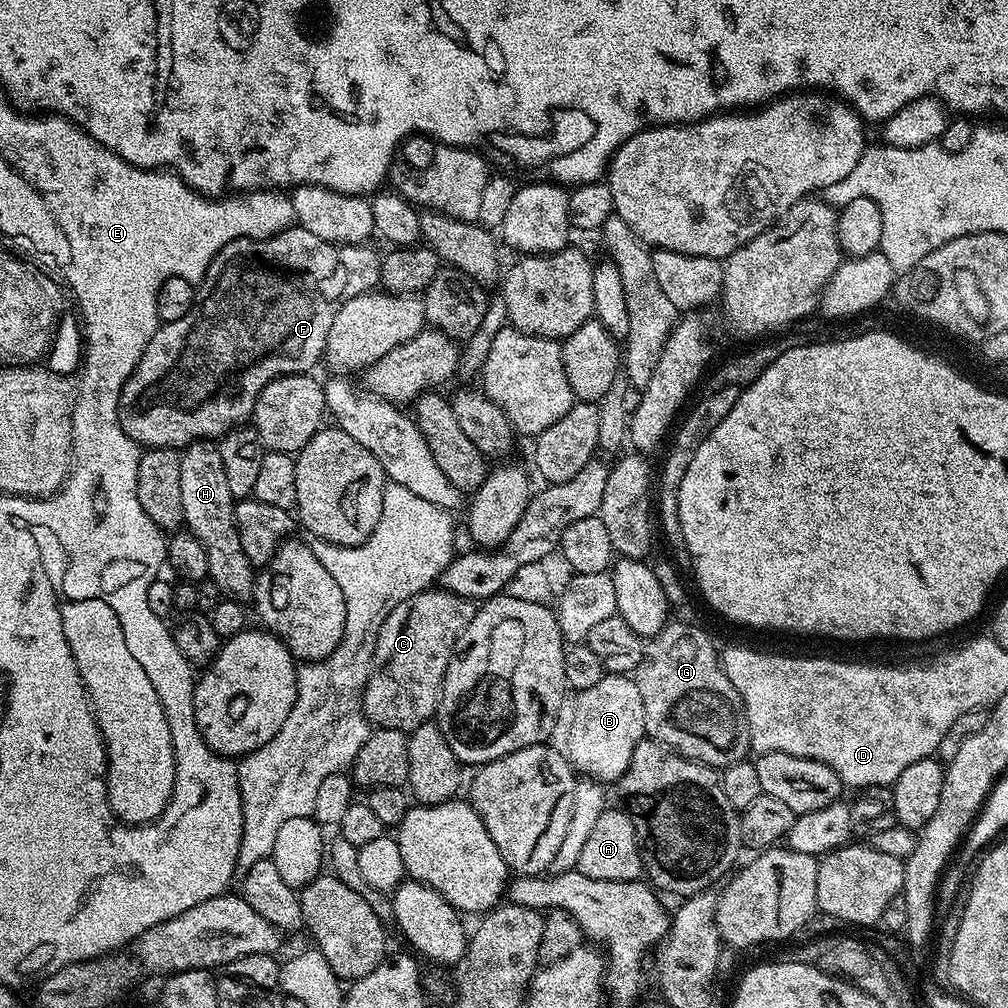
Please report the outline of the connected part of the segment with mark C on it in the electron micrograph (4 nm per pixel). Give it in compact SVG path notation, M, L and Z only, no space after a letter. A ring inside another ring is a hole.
M440 586L425 588L423 592L398 602L398 606L390 610L386 622L382 622L382 630L378 630L372 672L368 675L368 685L364 688L364 717L368 719L369 725L377 729L389 728L411 734L418 726L429 723L435 717L446 670L476 610L477 605L473 601L453 592L445 592Z

